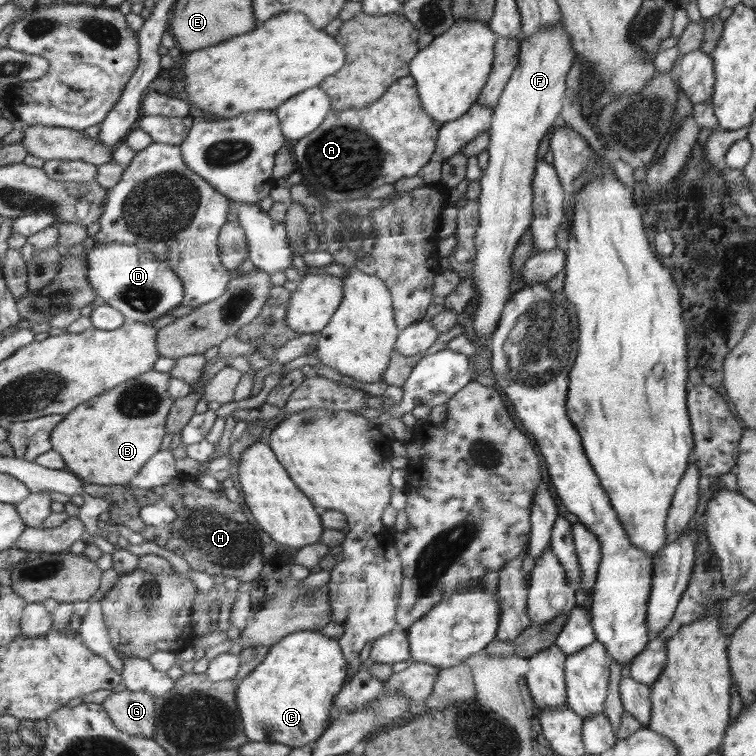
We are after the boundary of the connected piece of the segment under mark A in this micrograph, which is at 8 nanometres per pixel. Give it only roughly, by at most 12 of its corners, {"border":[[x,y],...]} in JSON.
{"border":[[417,83],[332,114],[296,142],[330,203],[416,176],[442,126]]}

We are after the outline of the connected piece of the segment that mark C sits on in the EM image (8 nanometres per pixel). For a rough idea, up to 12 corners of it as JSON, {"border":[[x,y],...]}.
{"border":[[298,631],[239,682],[248,741],[327,730],[348,678],[338,640]]}

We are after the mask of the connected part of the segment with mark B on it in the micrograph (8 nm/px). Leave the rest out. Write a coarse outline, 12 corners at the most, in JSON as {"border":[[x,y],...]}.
{"border":[[153,371],[80,404],[53,449],[86,483],[129,484],[176,400]]}

